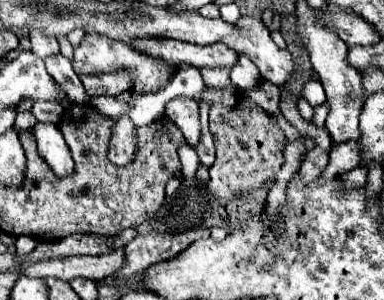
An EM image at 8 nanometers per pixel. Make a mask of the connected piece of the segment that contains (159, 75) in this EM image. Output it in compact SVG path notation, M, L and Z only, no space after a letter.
M85 35L79 43L79 47L75 47L73 71L77 75L101 75L101 73L113 73L113 71L121 71L121 69L125 69L125 71L129 71L129 75L133 75L131 99L137 99L137 95L143 95L143 93L159 91L173 77L173 67L165 65L165 61L139 53L137 49L133 49L121 41L109 39L105 35Z

